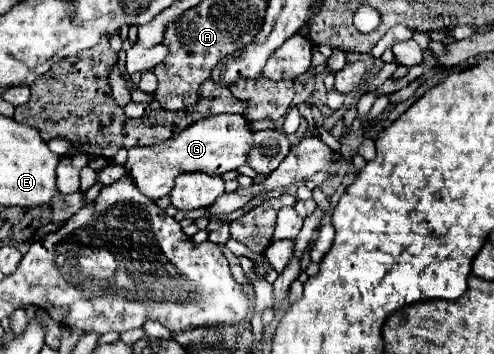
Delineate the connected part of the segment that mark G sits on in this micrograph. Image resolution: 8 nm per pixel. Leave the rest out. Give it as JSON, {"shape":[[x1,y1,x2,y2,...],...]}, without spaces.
{"shape":[[218,114,202,118,178,136,156,144,154,148,130,148,126,170,138,184,140,192,152,200,158,200,170,194,174,180,182,172,206,172,212,176,220,176,228,170,236,170,238,166,248,162,250,148,254,146,254,130,246,124,246,118,240,114]]}

